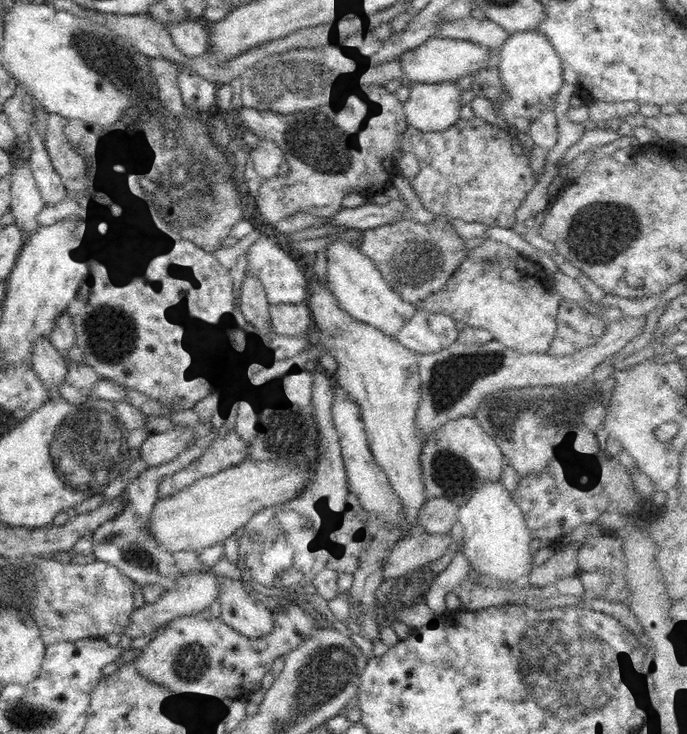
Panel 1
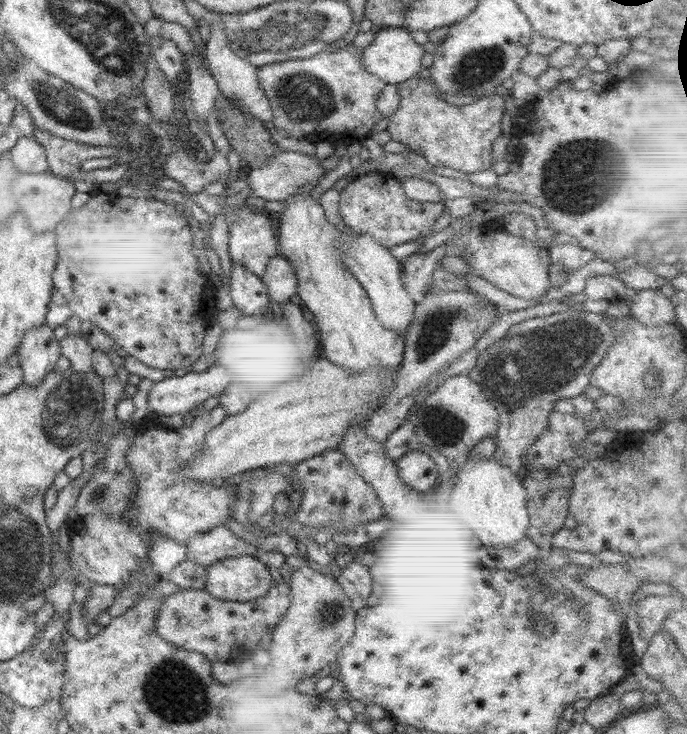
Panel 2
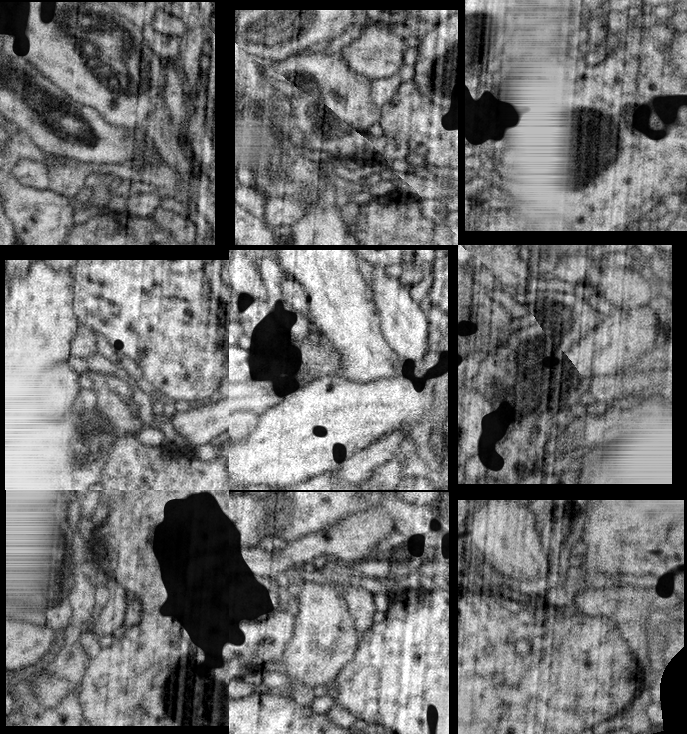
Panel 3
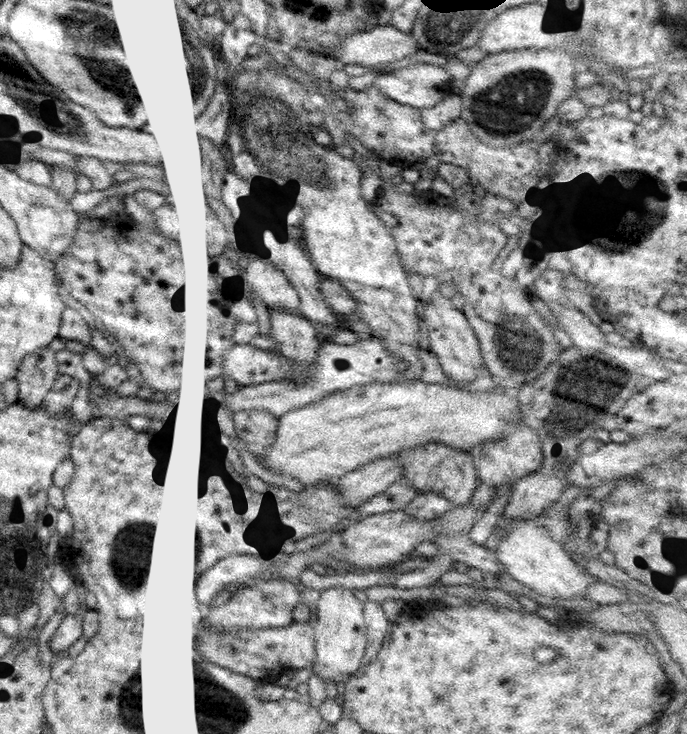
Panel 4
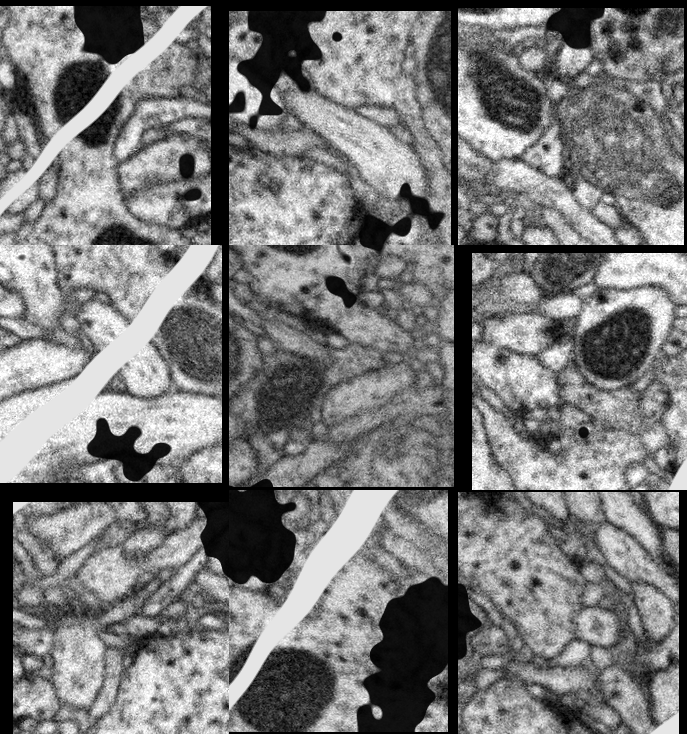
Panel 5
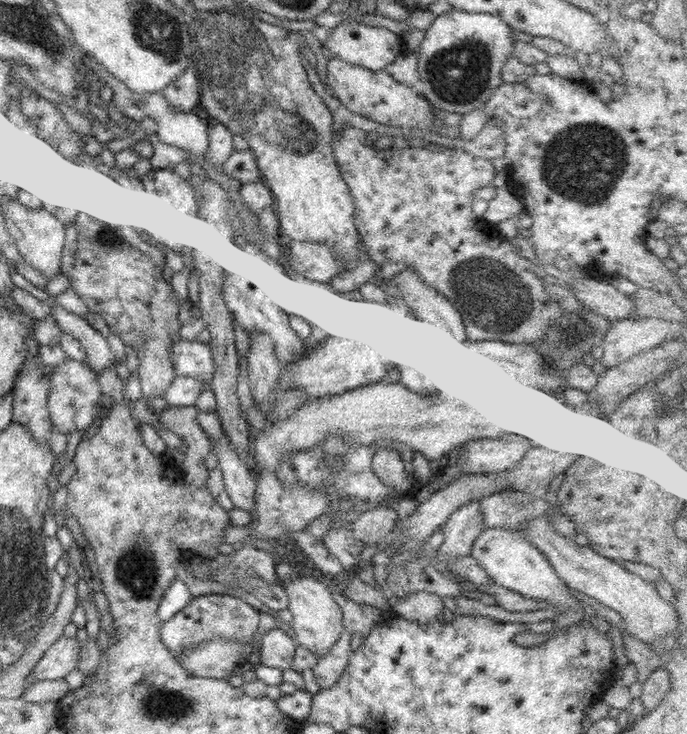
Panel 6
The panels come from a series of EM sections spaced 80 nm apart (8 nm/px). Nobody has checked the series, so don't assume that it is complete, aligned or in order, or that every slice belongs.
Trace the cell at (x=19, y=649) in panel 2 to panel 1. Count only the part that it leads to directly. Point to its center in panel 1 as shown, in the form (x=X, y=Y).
(x=13, y=650)

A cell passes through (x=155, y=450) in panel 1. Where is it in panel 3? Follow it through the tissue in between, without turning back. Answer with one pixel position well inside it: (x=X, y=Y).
(x=199, y=426)

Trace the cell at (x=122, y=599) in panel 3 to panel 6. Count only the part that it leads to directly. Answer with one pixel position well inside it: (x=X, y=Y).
(x=62, y=658)

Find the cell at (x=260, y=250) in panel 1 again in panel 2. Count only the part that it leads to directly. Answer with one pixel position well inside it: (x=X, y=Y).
(x=252, y=240)

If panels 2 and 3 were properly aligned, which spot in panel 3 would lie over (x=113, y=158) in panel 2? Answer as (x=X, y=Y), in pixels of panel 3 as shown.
(x=114, y=173)

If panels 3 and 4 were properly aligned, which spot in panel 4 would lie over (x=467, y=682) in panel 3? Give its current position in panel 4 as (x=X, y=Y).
(x=474, y=687)

